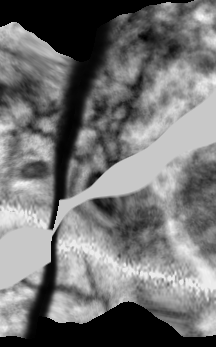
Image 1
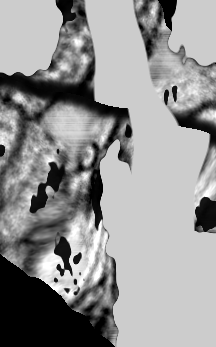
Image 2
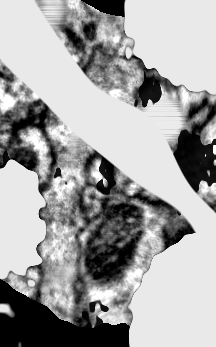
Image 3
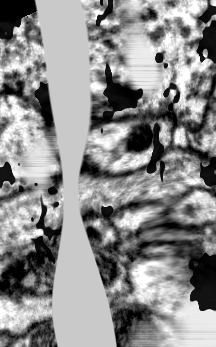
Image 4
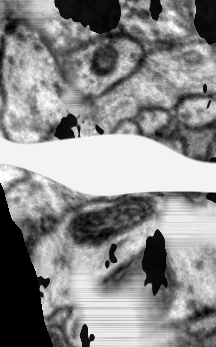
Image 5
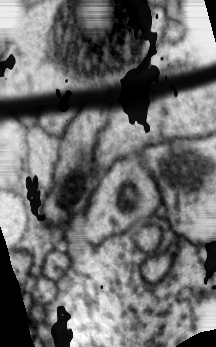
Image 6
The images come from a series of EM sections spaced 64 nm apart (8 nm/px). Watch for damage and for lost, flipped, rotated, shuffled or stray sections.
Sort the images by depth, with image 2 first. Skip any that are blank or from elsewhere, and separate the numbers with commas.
2, 5, 3, 4, 1, 6

